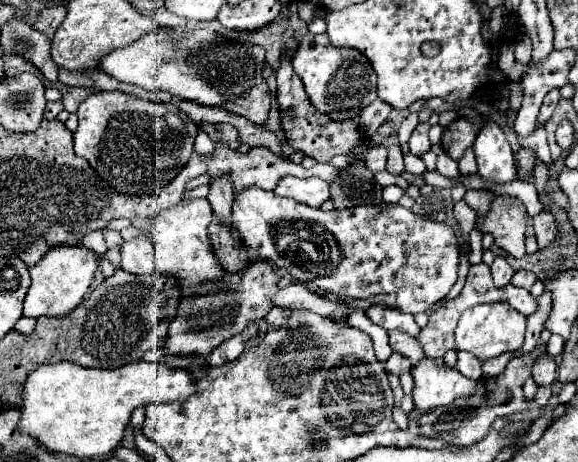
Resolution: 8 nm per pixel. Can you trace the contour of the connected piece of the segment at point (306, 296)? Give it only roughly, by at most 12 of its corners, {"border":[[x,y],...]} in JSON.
{"border":[[303,285],[281,289],[277,307],[313,311],[327,317],[339,305]]}

